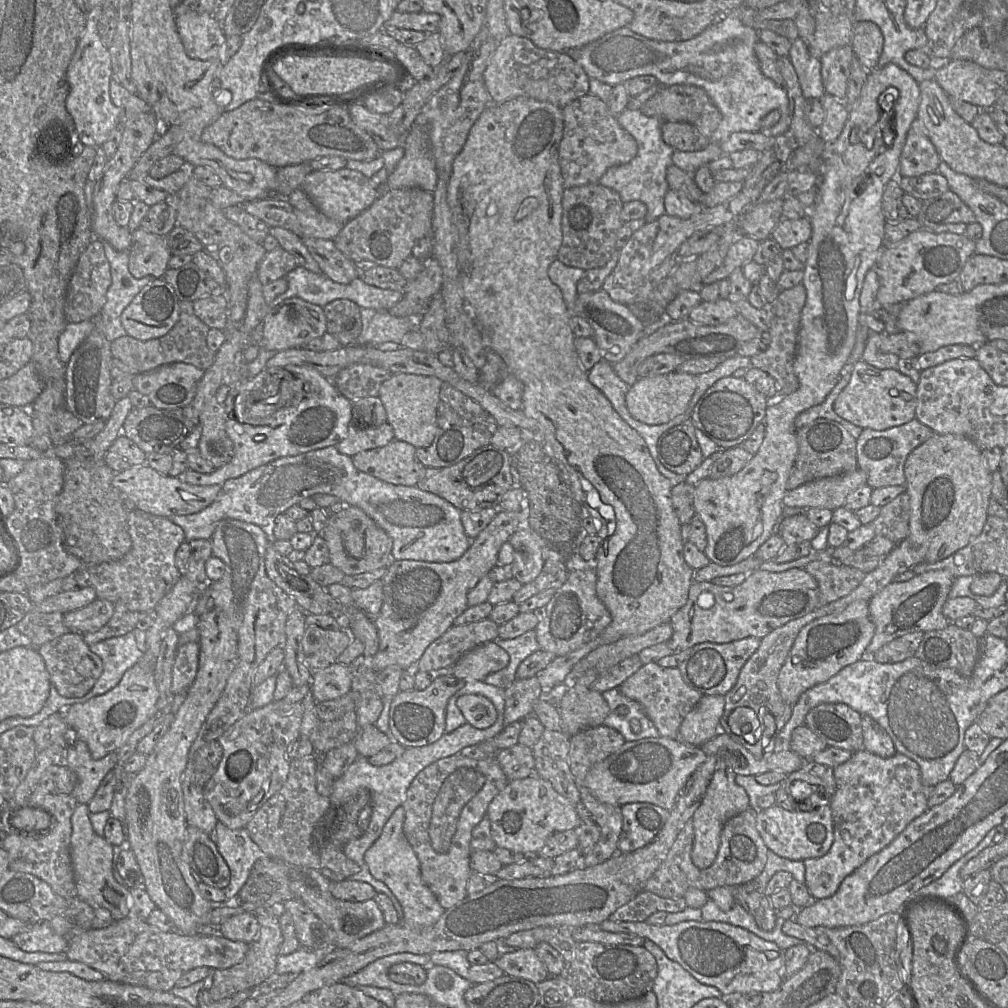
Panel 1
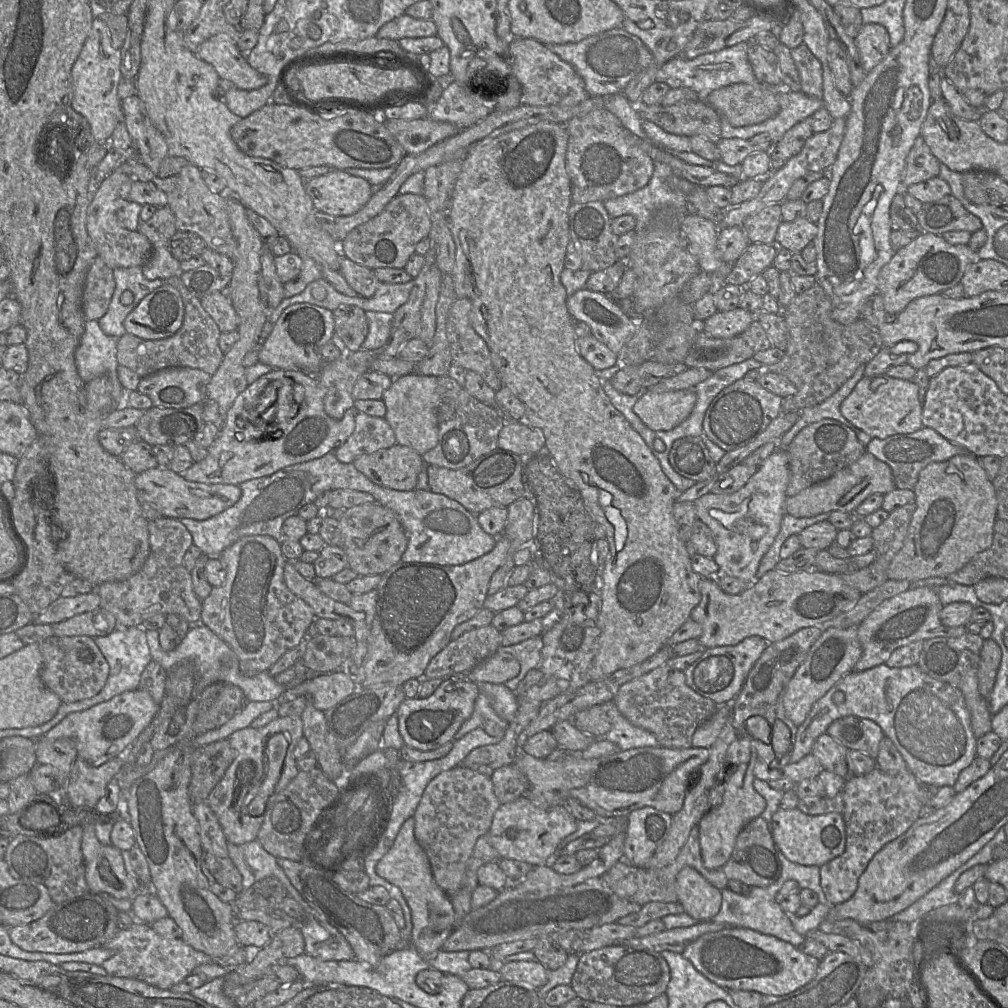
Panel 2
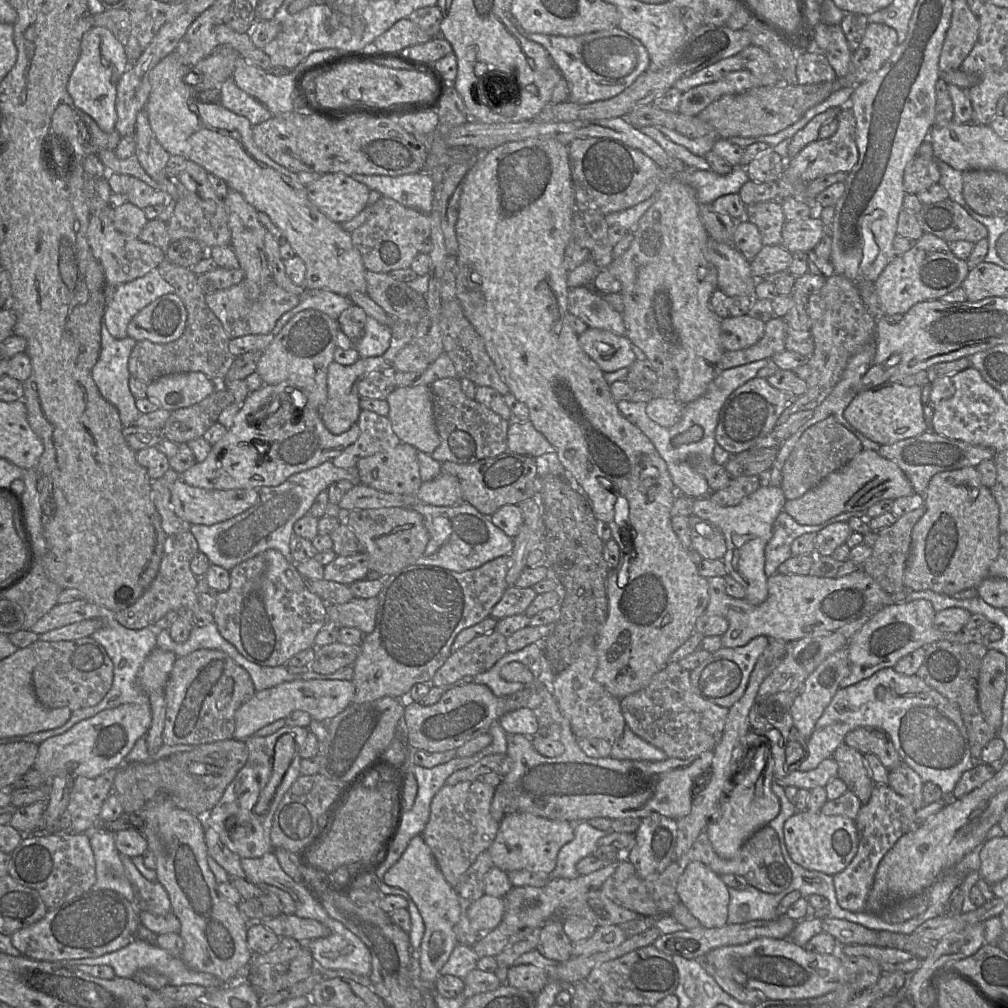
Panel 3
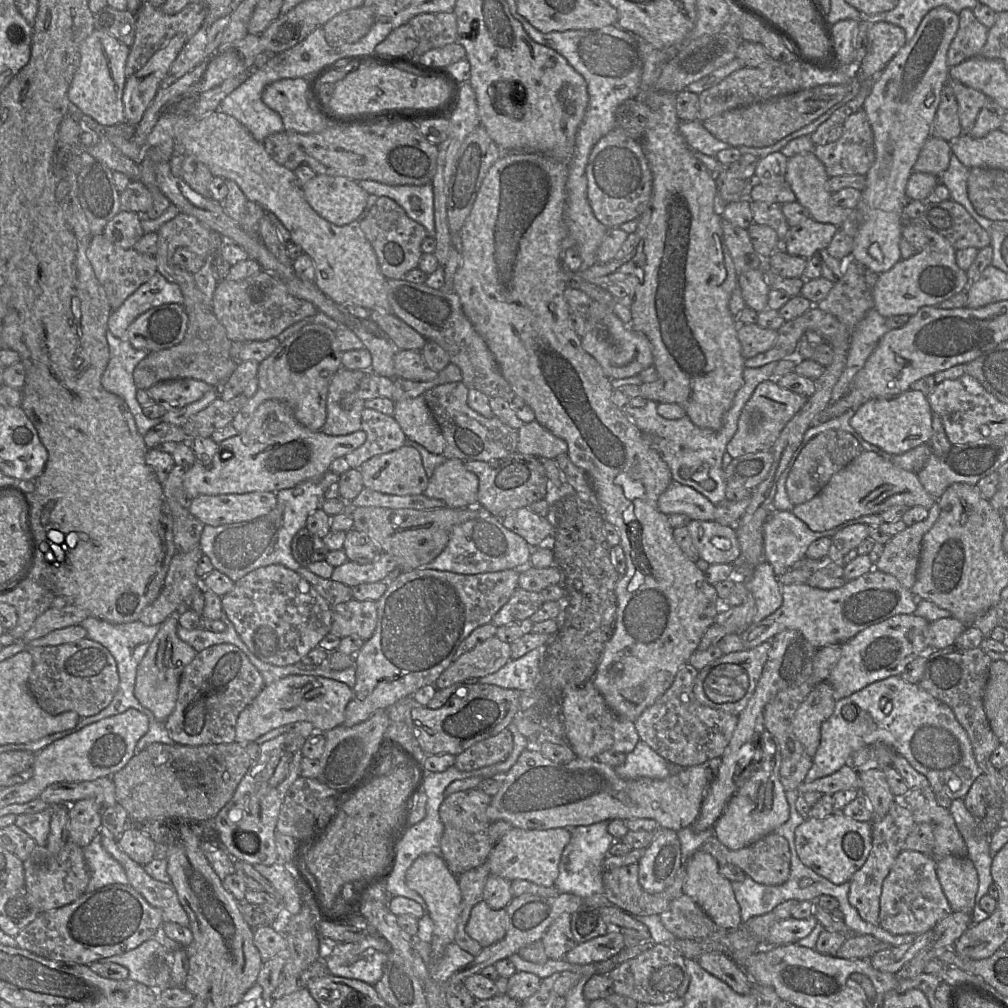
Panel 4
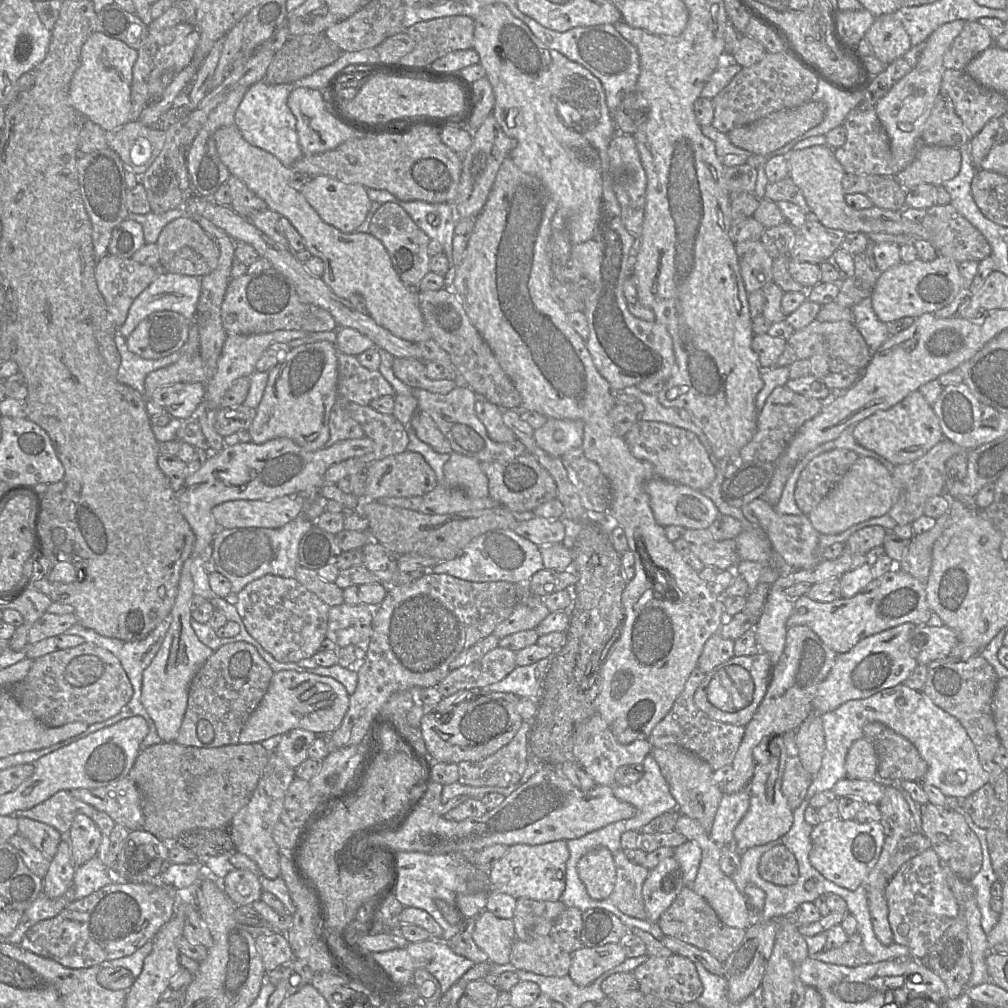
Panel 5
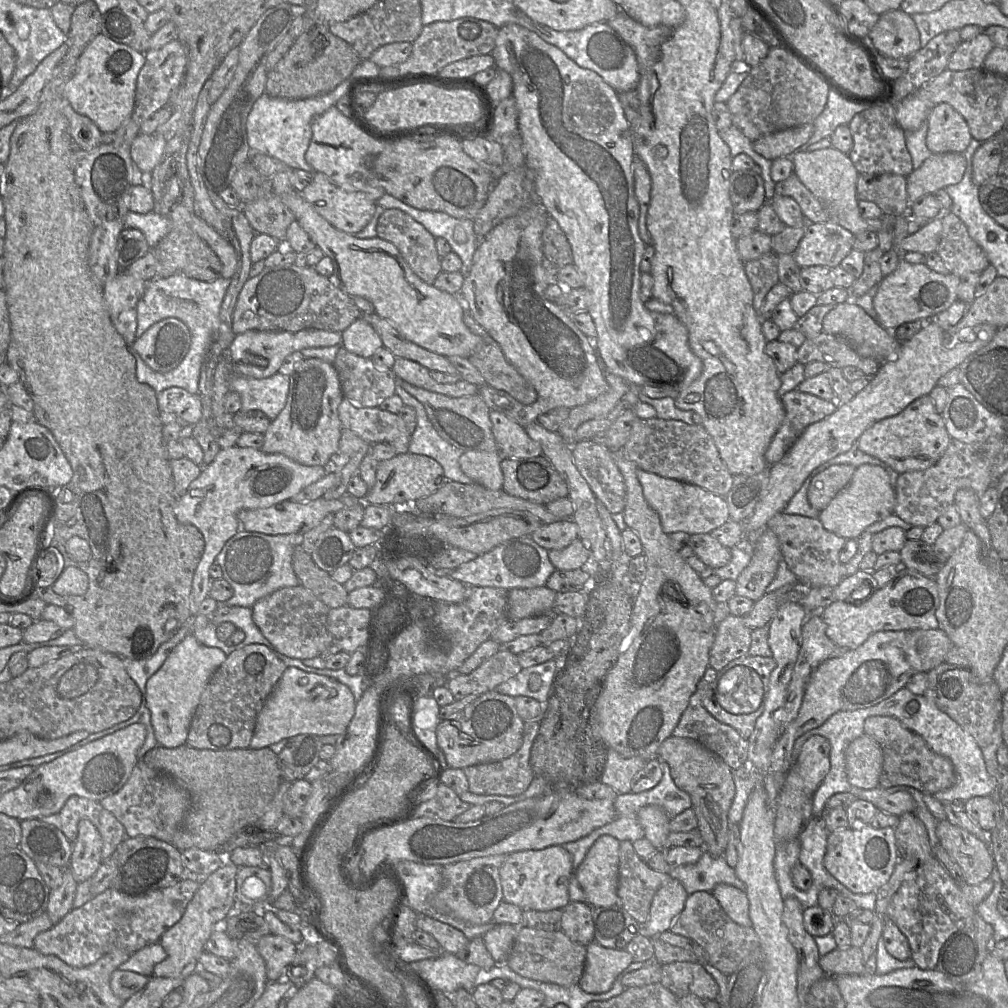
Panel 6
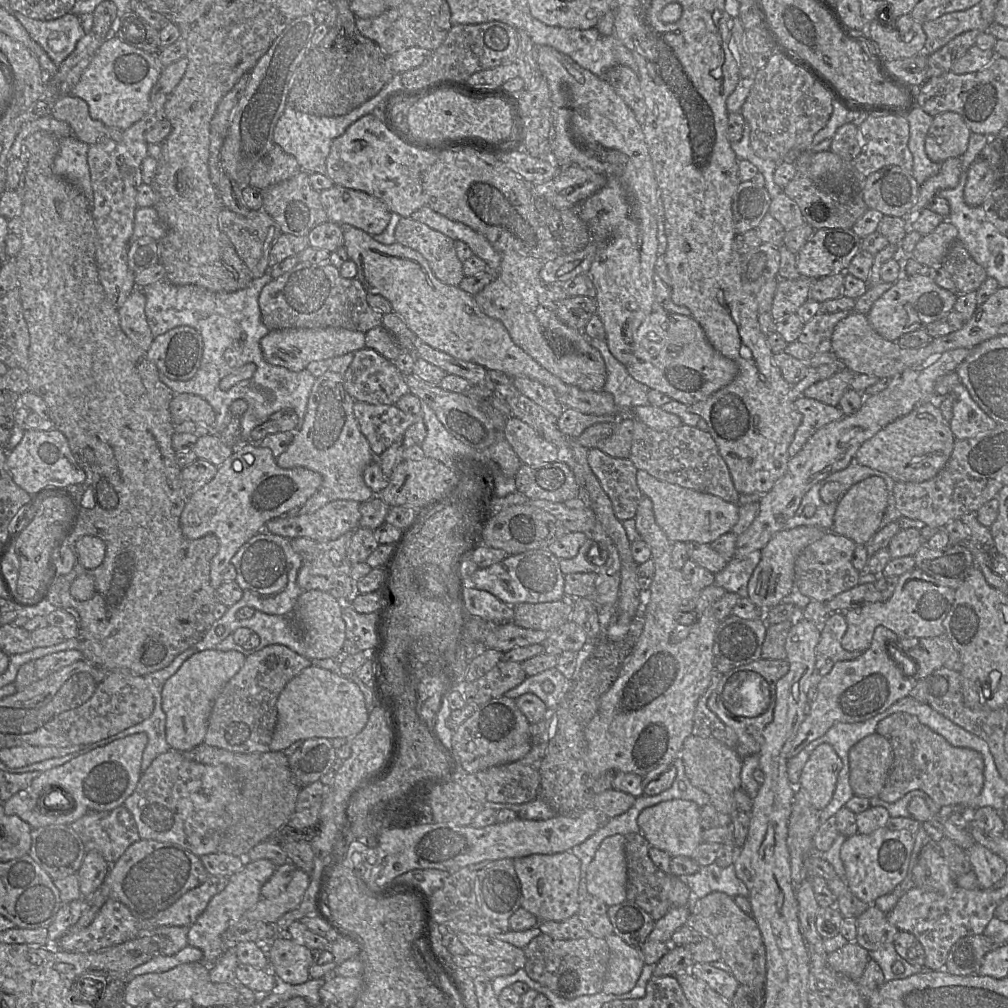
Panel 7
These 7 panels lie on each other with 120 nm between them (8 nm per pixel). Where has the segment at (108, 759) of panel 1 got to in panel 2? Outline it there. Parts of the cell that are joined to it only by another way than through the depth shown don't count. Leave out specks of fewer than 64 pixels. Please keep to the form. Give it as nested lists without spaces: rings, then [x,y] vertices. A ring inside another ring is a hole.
[[[77,757],[72,766],[66,787],[66,803],[73,808],[94,810],[105,794],[108,783],[118,774],[122,760],[115,757],[93,767]]]

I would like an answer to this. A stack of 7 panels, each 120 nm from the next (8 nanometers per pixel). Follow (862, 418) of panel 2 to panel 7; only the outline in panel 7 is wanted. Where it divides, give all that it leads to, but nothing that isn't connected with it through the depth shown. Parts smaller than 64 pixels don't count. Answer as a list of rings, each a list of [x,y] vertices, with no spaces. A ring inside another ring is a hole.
[[[920,402],[909,414],[891,422],[866,440],[855,460],[889,475],[895,482],[923,482],[933,478],[947,463],[956,438],[939,407]]]

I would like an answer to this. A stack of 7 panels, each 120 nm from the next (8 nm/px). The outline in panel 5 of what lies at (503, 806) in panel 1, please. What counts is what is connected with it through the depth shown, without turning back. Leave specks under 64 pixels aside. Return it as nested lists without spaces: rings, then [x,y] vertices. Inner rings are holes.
[[[566,840],[534,846],[509,846],[506,854],[495,862],[489,872],[490,890],[511,895],[515,899],[524,897],[537,901],[558,901],[566,886],[566,862],[569,855]]]

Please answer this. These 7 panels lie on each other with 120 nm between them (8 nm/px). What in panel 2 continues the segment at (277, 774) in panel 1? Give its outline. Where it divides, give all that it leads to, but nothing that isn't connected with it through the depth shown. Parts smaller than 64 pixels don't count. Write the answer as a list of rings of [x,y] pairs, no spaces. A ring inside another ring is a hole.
[[[279,716],[261,728],[242,728],[227,738],[235,750],[235,758],[210,793],[207,804],[218,818],[229,842],[244,844],[257,840],[267,804],[273,802],[299,772],[293,751],[302,737],[303,721],[300,716]]]

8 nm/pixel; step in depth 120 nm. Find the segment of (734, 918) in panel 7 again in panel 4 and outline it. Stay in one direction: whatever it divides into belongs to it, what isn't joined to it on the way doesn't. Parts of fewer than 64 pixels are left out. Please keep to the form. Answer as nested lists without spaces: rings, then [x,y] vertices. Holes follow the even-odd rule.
[[[684,893],[659,916],[665,928],[677,939],[719,939],[729,933]]]

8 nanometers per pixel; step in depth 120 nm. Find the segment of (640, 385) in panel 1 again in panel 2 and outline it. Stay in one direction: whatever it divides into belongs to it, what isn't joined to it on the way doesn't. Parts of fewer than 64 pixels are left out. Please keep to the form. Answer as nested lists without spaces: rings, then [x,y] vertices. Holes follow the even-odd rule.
[[[694,389],[652,392],[642,390],[633,406],[634,413],[651,430],[671,430],[691,413],[696,393]]]

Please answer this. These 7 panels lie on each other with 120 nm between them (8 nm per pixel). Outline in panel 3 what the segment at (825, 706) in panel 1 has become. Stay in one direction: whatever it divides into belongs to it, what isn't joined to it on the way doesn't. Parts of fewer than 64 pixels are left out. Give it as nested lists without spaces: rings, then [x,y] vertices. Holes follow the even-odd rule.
[[[869,727],[854,729],[846,734],[844,744],[862,754],[875,755],[888,770],[902,762],[890,738],[878,729]]]

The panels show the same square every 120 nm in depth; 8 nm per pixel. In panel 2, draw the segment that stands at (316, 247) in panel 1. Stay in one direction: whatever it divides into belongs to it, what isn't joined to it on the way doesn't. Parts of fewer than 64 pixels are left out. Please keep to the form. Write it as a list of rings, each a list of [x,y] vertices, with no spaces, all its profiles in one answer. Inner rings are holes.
[[[344,255],[339,257],[338,272],[348,285],[364,298],[372,297],[381,283],[372,270],[352,262]]]

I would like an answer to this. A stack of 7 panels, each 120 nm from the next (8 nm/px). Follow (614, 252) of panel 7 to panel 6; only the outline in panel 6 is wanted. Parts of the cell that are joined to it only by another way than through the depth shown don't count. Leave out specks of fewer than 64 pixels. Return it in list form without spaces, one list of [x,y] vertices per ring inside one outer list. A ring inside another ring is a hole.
[[[508,24],[499,28],[495,47],[491,55],[495,60],[494,68],[506,71],[510,74],[513,81],[511,96],[515,99],[518,110],[517,129],[523,141],[524,165],[534,175],[536,197],[566,236],[571,247],[573,265],[583,280],[583,287],[591,296],[591,304],[586,311],[591,316],[595,325],[596,336],[593,344],[599,358],[602,360],[606,370],[621,377],[629,385],[655,387],[665,392],[665,397],[676,398],[681,391],[699,377],[702,371],[702,362],[690,349],[687,328],[679,319],[673,313],[663,314],[649,311],[644,307],[640,299],[640,262],[646,244],[640,238],[638,231],[640,210],[634,193],[632,163],[635,152],[631,127],[625,117],[618,93],[596,72],[580,67],[559,48],[545,42],[536,33],[517,24]]]

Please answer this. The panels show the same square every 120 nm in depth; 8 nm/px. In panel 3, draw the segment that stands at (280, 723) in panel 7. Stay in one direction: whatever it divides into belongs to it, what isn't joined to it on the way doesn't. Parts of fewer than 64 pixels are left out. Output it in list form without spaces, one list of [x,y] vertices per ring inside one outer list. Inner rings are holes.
[[[323,679],[294,680],[256,691],[236,711],[234,738],[246,740],[264,726],[276,720],[285,719],[296,710],[307,712],[314,720],[327,722],[352,703],[354,693],[355,688],[352,681]]]

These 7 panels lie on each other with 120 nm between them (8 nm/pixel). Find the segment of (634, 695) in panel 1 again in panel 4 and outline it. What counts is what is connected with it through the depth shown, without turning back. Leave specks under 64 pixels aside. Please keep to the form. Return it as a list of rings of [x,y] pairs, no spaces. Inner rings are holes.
[[[684,664],[669,689],[634,721],[640,740],[674,767],[721,758],[737,726],[737,716],[705,706],[696,699],[693,686],[698,672],[692,665]]]

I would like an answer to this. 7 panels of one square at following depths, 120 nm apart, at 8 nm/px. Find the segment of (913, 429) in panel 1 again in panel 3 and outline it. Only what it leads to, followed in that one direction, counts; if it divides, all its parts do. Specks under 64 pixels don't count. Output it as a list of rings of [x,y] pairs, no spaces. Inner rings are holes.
[[[927,430],[916,437],[890,445],[881,445],[878,453],[897,464],[910,481],[915,493],[924,496],[929,481],[935,474],[964,467],[977,467],[984,460],[994,460],[997,452],[989,447],[952,440]]]

